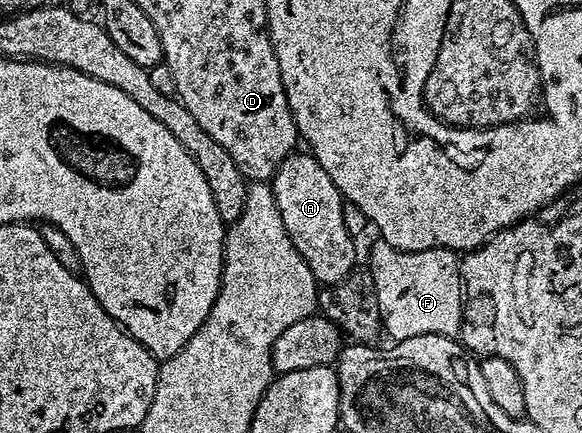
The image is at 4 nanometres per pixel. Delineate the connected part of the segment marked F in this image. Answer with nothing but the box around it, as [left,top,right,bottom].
[367,240,464,342]

